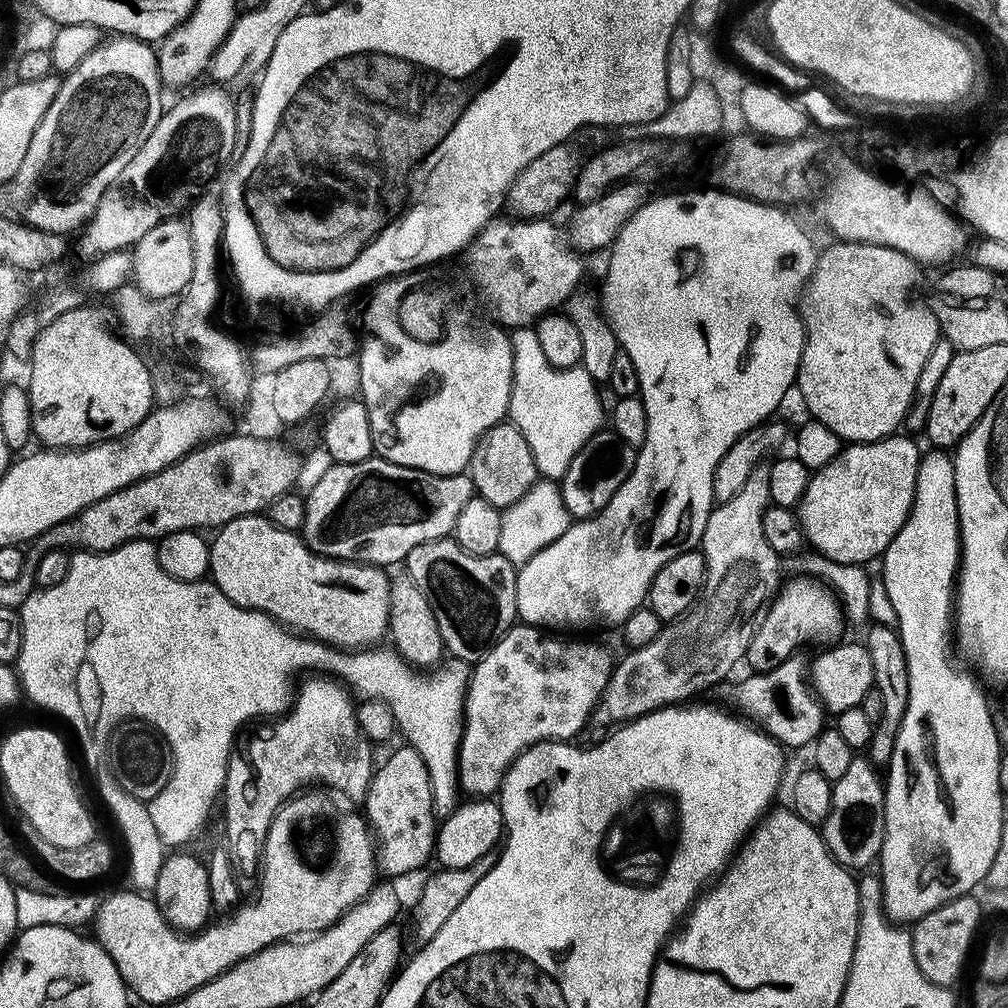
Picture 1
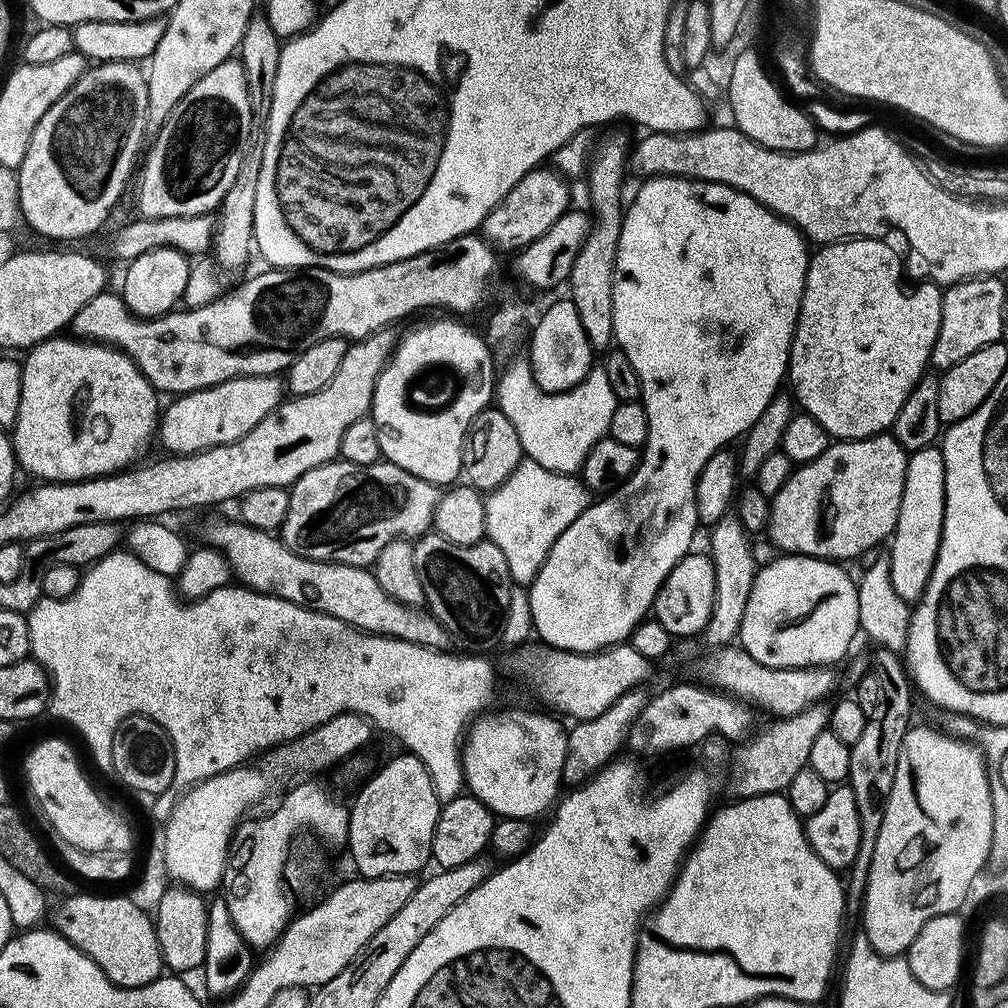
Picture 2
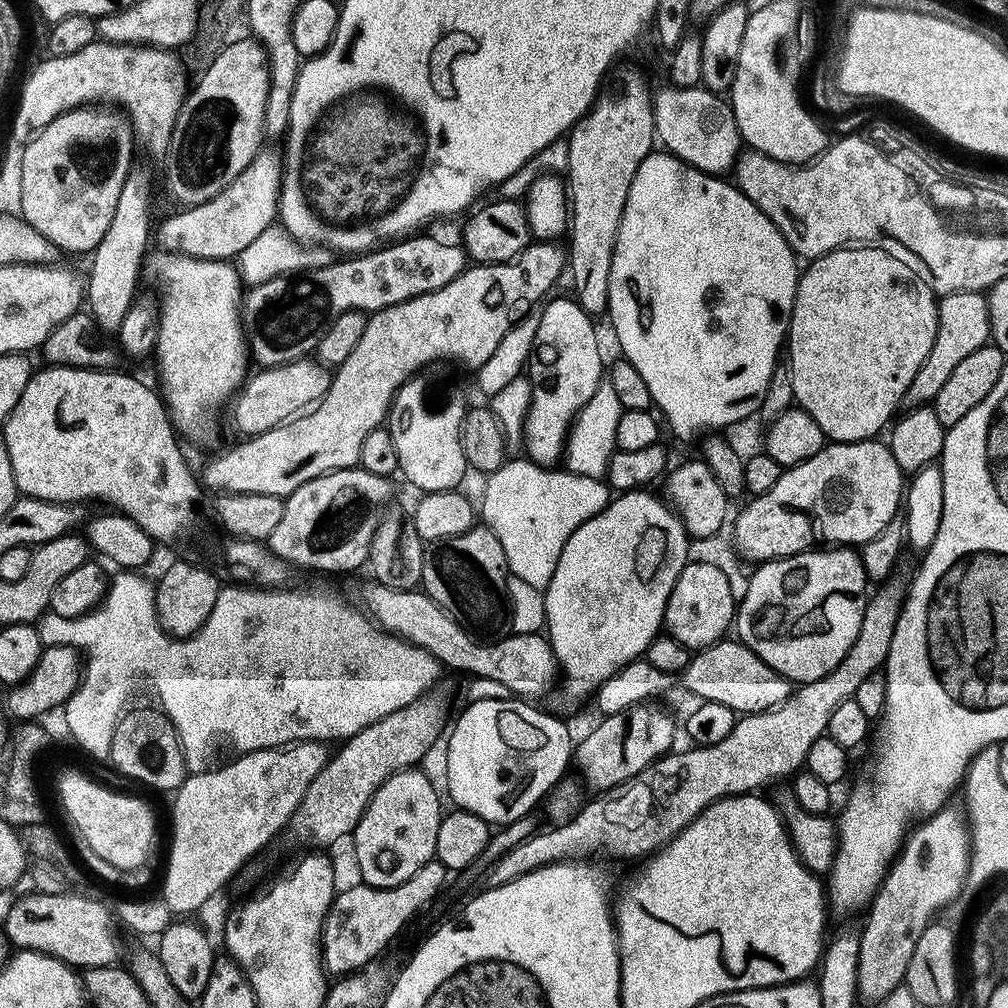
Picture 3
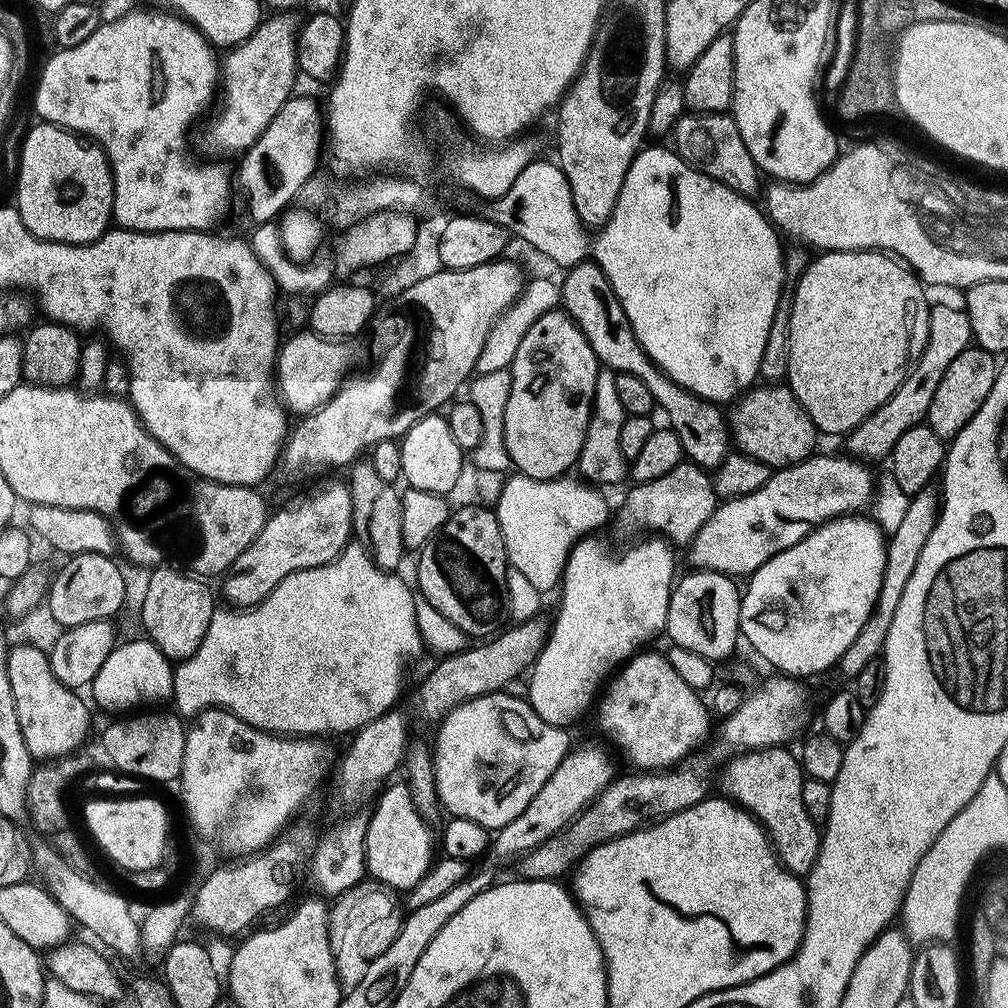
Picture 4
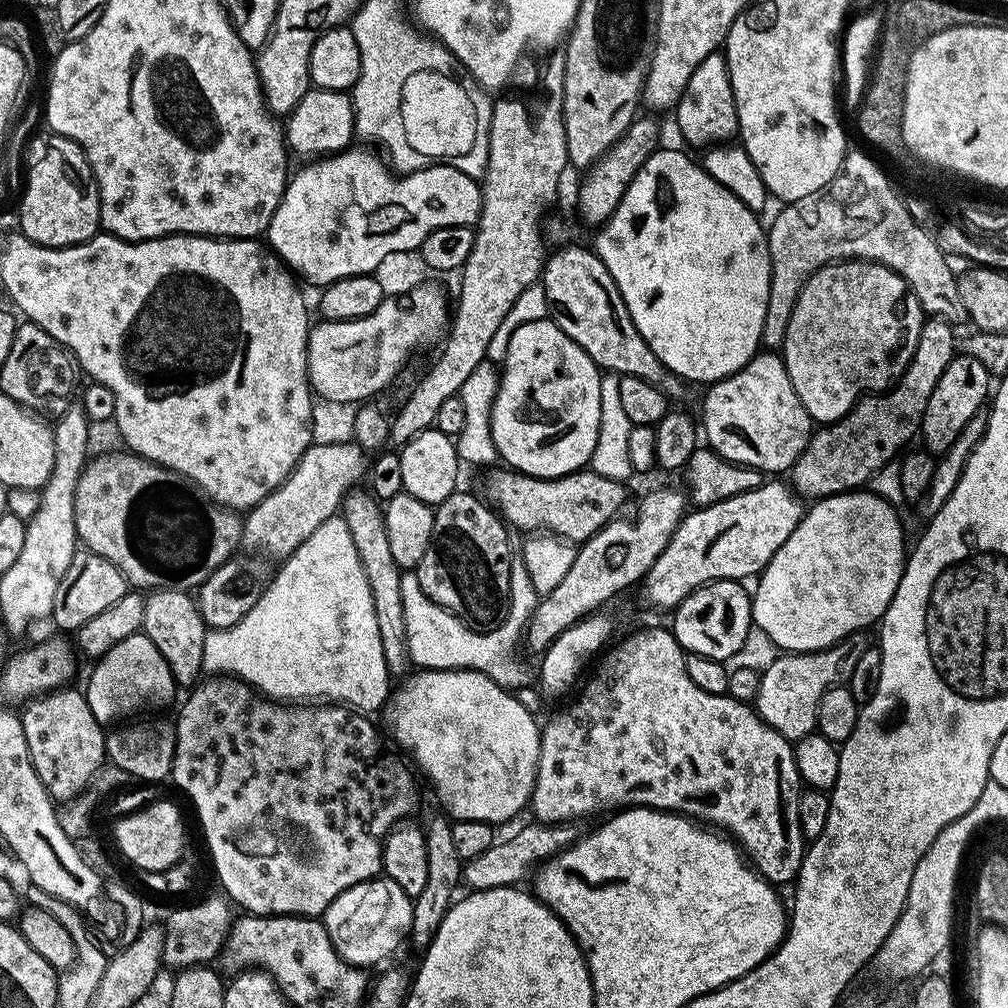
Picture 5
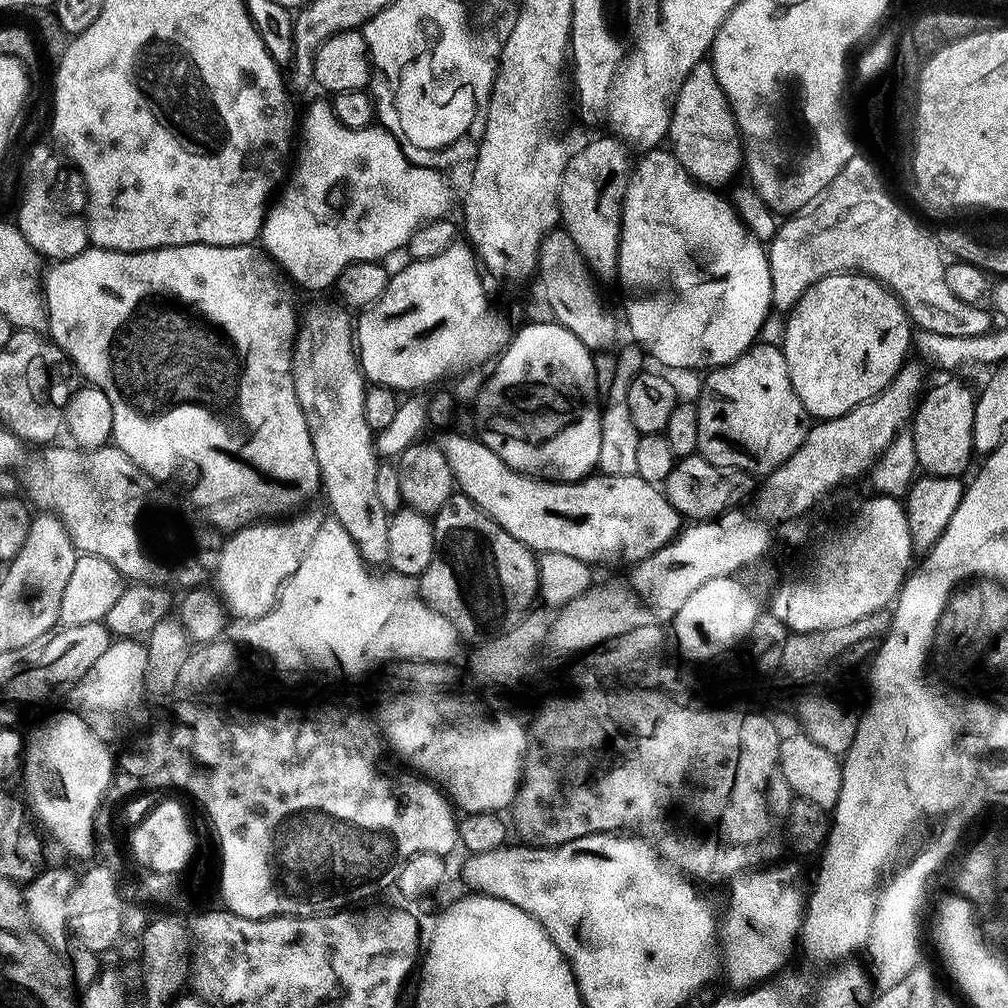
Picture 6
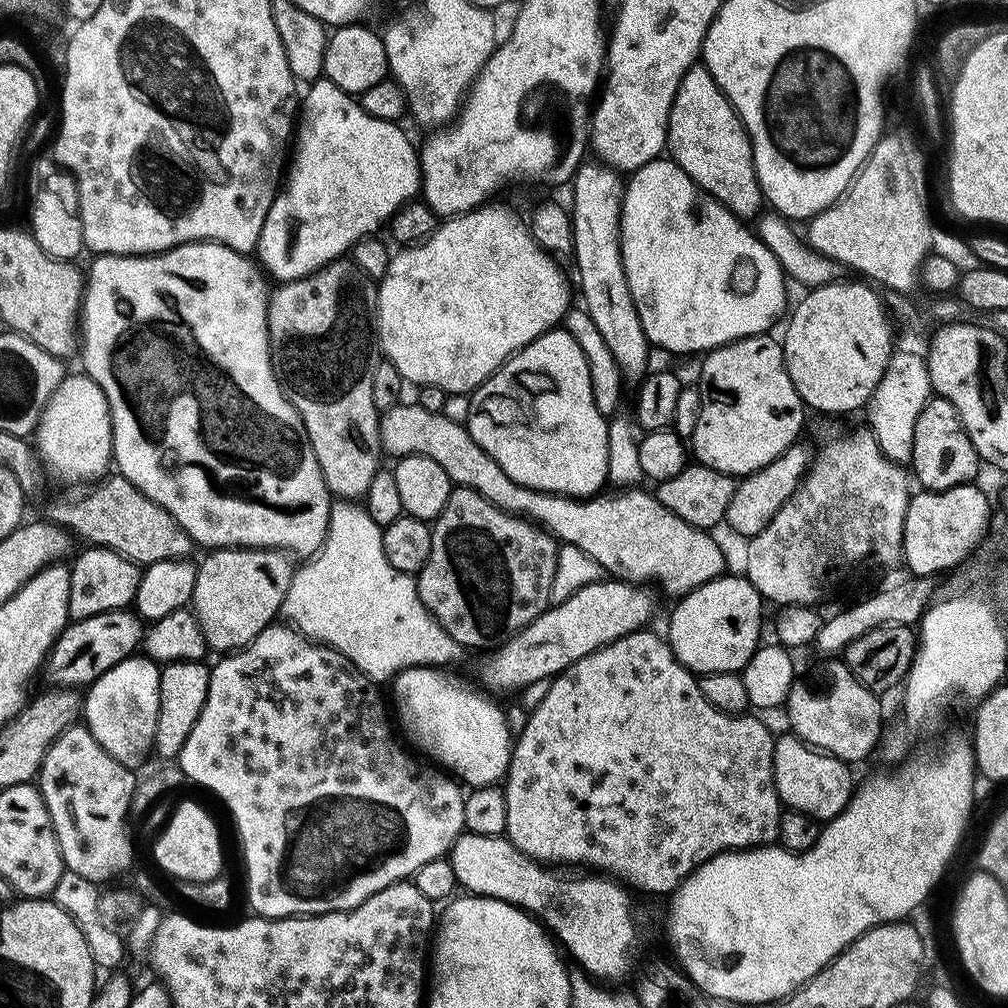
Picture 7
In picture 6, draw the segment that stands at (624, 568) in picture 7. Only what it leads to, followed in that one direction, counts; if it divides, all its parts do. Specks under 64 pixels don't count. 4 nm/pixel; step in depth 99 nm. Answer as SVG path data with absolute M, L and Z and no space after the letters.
M475 435L452 436L448 441L443 441L442 447L444 449L446 462L452 471L452 479L455 487L459 489L463 495L472 499L472 501L476 503L490 519L494 522L498 522L498 526L502 526L502 530L506 530L506 534L518 538L518 542L522 542L525 546L532 549L533 553L543 554L545 552L553 552L554 554L570 554L570 558L578 558L583 564L589 566L595 566L599 560L612 560L615 556L620 560L635 562L638 560L645 560L650 554L654 554L654 550L662 550L662 546L666 546L680 533L682 518L678 514L678 510L674 510L674 506L670 506L670 502L666 499L663 491L661 491L657 485L646 482L641 476L606 476L603 474L589 474L577 481L558 480L555 478L537 478L535 475L519 472L517 468L512 468L506 462L502 462L502 458L498 458L498 454L494 454L494 450L490 450L490 446L486 446Z

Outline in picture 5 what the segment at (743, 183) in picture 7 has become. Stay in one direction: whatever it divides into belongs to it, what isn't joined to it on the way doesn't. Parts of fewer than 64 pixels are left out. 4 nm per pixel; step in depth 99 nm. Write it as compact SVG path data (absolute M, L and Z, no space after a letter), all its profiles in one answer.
M719 51L711 52L690 74L690 82L686 82L686 90L674 109L676 124L680 132L692 144L703 146L720 146L737 135L736 103L734 90L728 73L728 61Z

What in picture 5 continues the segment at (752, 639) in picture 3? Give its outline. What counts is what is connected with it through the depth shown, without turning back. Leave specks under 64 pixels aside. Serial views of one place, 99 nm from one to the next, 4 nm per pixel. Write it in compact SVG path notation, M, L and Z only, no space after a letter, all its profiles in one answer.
M853 490L851 492L839 492L836 496L826 496L815 501L813 508L805 511L804 517L794 526L794 534L782 542L782 546L770 558L770 562L760 573L755 581L756 592L751 593L752 623L758 629L764 631L764 636L772 644L780 647L781 653L790 652L820 652L823 648L831 648L842 638L846 638L851 632L871 629L877 622L884 619L884 612L890 606L894 594L898 590L898 582L904 577L904 565L906 563L906 548L904 552L904 528L900 525L900 516L895 507L876 496L871 490Z

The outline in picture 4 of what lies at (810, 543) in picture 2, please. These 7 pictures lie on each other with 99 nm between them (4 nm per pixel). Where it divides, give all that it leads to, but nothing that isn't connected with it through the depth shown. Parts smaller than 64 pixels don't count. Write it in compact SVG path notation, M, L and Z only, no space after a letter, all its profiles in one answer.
M813 454L801 464L773 471L766 486L754 490L754 494L723 501L687 549L691 567L747 578L774 554L809 536L818 525L867 509L874 491L874 475L868 469L871 467L847 454L820 455Z

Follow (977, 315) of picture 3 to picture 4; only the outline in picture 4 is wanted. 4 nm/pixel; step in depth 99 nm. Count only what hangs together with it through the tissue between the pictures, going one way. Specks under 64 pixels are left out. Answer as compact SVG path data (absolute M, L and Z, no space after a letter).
M933 303L928 309L928 345L924 347L920 359L912 365L908 377L900 383L898 390L894 390L892 397L878 406L874 414L867 416L855 430L847 433L847 455L861 462L873 462L872 460L880 460L883 456L884 459L891 457L898 438L902 438L906 430L927 421L930 402L934 399L934 393L946 375L950 362L954 362L954 358L958 358L958 354L962 354L962 350L969 348L972 343L970 318L963 307Z

